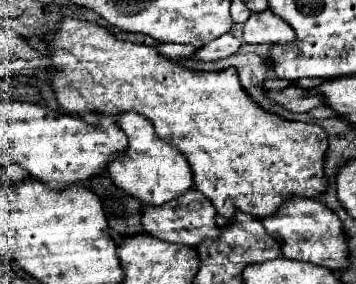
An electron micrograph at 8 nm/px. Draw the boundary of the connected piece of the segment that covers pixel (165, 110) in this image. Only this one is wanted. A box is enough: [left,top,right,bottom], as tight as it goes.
[47,19,329,221]

